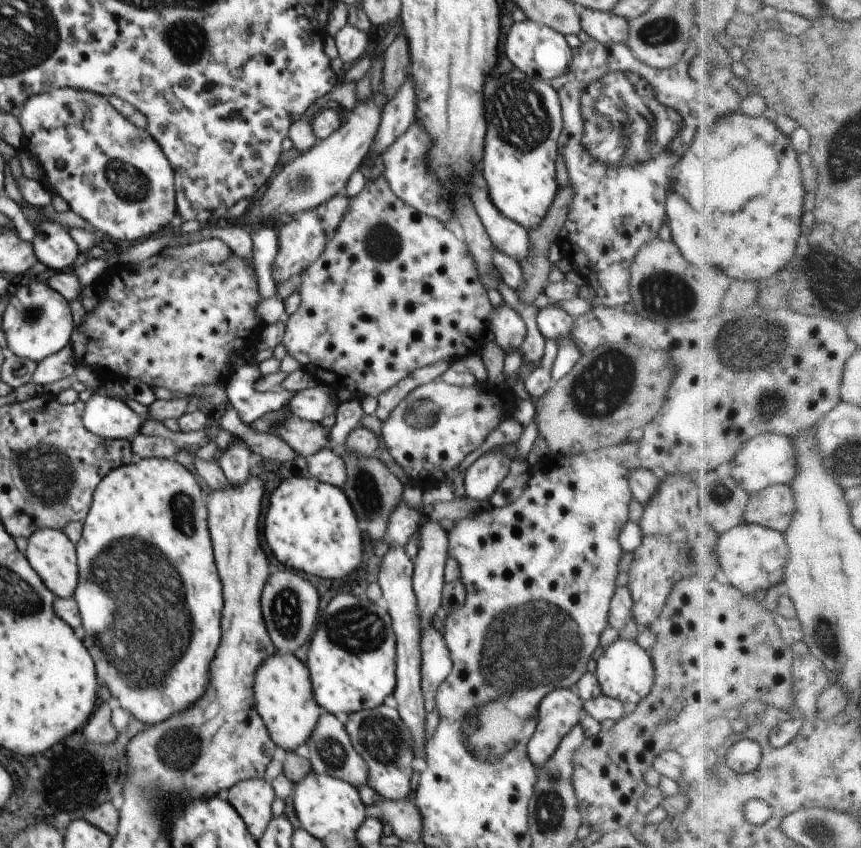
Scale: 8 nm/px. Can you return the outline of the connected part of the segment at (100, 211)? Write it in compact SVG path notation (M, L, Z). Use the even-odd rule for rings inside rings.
M62 88L62 90L58 89L56 92L50 92L50 94L40 93L31 96L27 101L24 101L20 107L22 111L18 118L23 128L24 147L26 151L30 151L32 156L37 160L43 175L47 178L46 186L48 186L48 188L52 187L50 190L54 193L58 193L69 204L71 210L88 221L96 232L100 235L108 234L108 236L112 236L120 246L126 246L129 245L129 242L134 242L134 240L152 236L152 234L156 234L158 230L169 231L168 224L170 224L172 218L177 214L174 171L161 146L152 138L152 135L147 129L142 130L134 126L134 123L131 123L125 116L122 116L104 95L73 88ZM58 162L64 162L64 168L59 168Z

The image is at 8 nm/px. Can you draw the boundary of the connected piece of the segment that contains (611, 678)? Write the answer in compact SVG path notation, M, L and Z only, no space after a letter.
M618 639L605 648L596 662L596 678L602 694L615 698L622 704L638 704L652 690L655 681L655 667L651 655L638 643Z

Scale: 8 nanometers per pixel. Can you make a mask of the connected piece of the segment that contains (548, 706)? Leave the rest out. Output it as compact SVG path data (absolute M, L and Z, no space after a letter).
M568 688L554 689L539 704L538 722L527 744L527 753L536 770L550 760L560 741L581 720L583 701Z

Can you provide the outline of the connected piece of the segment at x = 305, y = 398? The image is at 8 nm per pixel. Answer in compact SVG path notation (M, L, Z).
M324 384L310 387L297 392L289 401L289 411L296 419L306 419L312 422L320 422L326 416L335 414L340 401Z

